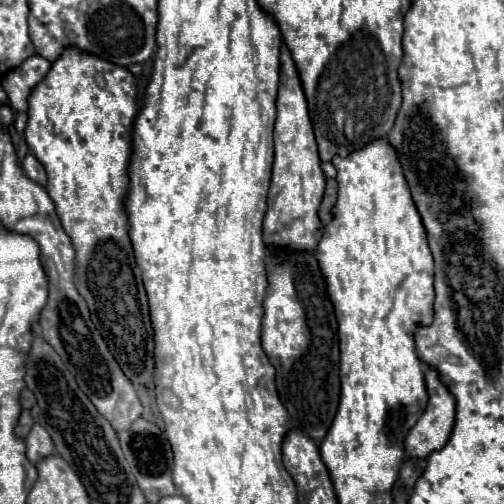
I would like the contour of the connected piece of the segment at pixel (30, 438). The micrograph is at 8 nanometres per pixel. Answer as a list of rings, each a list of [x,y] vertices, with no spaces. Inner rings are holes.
[[[35,424],[35,426],[31,428],[31,432],[27,434],[25,446],[27,446],[27,458],[29,458],[33,464],[39,462],[39,460],[43,460],[45,456],[51,456],[51,454],[55,452],[53,442],[51,442],[47,430],[43,430],[43,426],[39,426],[39,424]]]

